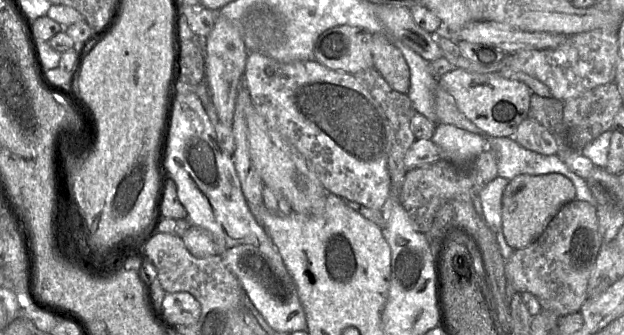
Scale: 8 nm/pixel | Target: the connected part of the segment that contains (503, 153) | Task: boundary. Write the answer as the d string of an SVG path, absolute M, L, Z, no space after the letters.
M487 137L489 149L494 150L498 161L498 175L508 180L520 174L540 175L559 173L568 178L575 187L576 198L596 207L596 201L586 180L571 172L558 155L544 155L528 150L513 137Z

